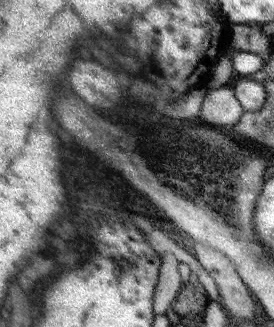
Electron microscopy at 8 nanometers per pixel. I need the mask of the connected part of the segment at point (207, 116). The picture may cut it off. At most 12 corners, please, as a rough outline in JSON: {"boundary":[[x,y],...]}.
{"boundary":[[234,88],[207,90],[201,119],[234,126],[244,114]]}

